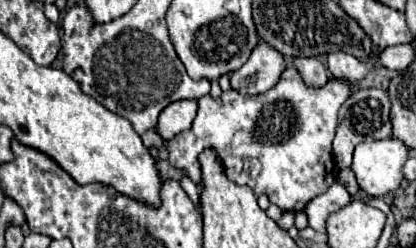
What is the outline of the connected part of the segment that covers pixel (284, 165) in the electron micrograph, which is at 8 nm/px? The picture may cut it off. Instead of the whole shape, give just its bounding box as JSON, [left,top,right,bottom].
[165,66,351,212]

